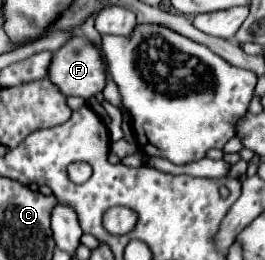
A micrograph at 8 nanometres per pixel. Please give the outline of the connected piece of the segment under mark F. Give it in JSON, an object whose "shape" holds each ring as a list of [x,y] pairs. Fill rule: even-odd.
{"shape":[[[74,35],[64,47],[60,47],[48,67],[48,79],[66,95],[92,97],[106,85],[104,67],[98,49],[84,39]]]}

